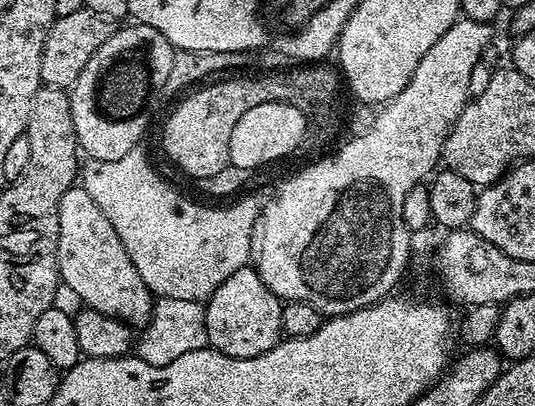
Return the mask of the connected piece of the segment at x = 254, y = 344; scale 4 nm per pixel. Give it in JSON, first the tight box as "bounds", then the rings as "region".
{"bounds":[204,267,282,356],"region":[[[255,267],[239,268],[235,276],[226,278],[226,282],[222,282],[222,286],[218,286],[218,290],[214,290],[207,301],[204,313],[211,347],[227,356],[266,354],[266,350],[278,342],[282,307],[278,306],[277,296],[268,290]]]}

